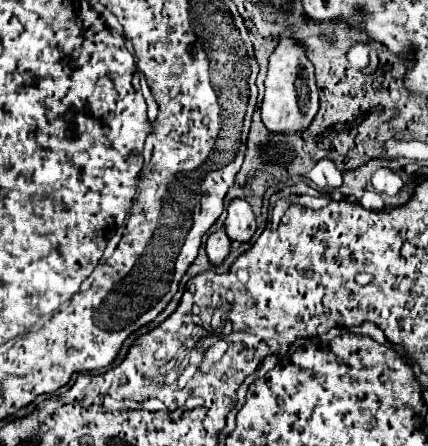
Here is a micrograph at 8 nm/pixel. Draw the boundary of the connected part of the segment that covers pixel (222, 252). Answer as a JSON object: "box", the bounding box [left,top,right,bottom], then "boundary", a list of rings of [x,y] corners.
{"box":[206,229,230,267],"boundary":[[[224,229],[212,233],[206,241],[206,255],[208,255],[210,265],[220,267],[224,263],[224,259],[228,257],[228,253],[230,253],[230,239],[224,233]]]}

